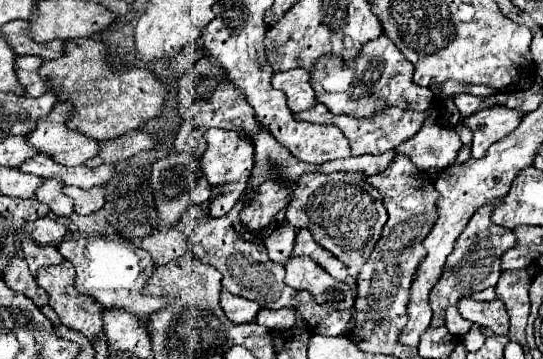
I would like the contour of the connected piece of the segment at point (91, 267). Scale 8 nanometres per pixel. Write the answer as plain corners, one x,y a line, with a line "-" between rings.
118,235
112,237
86,237
86,239
66,239
58,245
58,251
64,259
70,259
76,267
76,289
82,295
94,297
102,307
122,307
130,313
138,315
142,323
146,323
148,315
166,307
166,297
148,297
142,293
146,281
154,271
152,257
134,245
132,241
124,241

